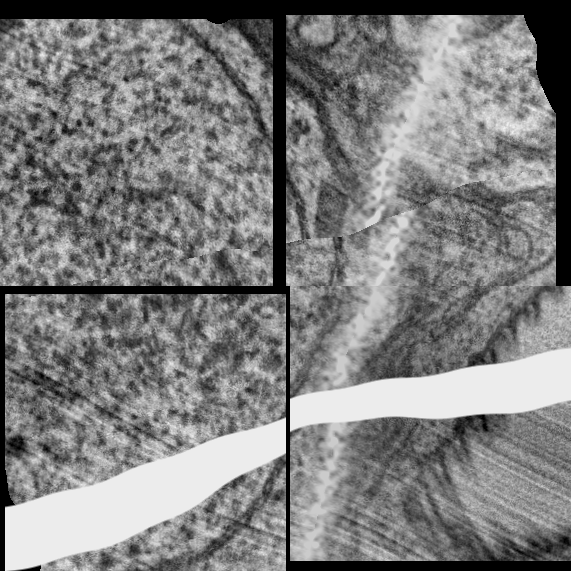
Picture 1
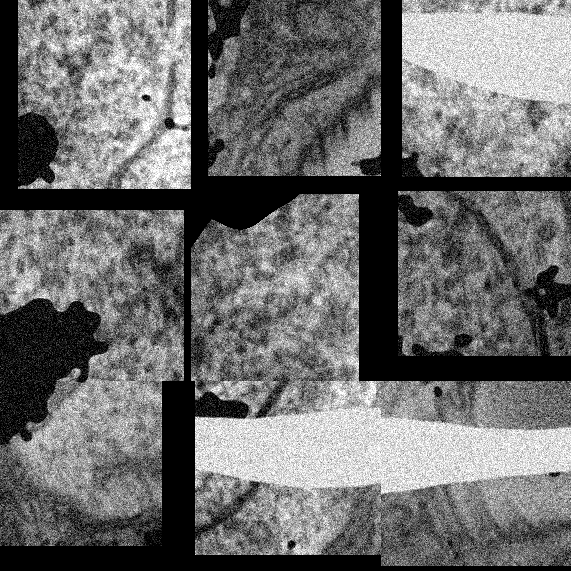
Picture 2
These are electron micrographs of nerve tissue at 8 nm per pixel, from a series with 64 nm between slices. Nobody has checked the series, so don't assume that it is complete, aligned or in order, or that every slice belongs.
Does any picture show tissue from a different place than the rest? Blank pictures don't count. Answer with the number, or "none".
none

